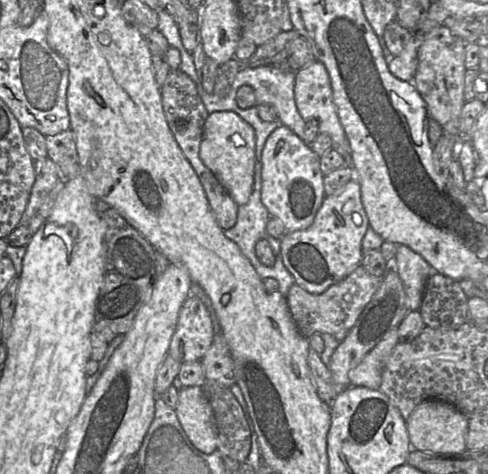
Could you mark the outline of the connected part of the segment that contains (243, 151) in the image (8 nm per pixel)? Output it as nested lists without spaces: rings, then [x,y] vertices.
[[[217,111],[208,115],[199,155],[238,206],[246,204],[253,191],[255,149],[255,131],[238,114],[233,111]]]

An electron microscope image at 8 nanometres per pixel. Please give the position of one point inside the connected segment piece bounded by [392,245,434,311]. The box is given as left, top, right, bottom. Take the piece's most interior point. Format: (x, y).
(414, 271)

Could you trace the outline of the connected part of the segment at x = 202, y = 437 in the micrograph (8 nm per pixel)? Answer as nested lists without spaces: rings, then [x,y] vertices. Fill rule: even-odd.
[[[202,387],[181,388],[175,411],[189,440],[199,451],[210,454],[218,449],[214,412]]]

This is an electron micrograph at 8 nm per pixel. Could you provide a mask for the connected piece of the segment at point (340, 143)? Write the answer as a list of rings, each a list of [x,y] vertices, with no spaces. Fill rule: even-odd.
[[[314,61],[310,65],[296,71],[294,96],[297,109],[304,121],[317,120],[319,133],[324,133],[330,136],[333,142],[332,148],[349,156],[348,140],[333,103],[330,77],[323,63]]]

